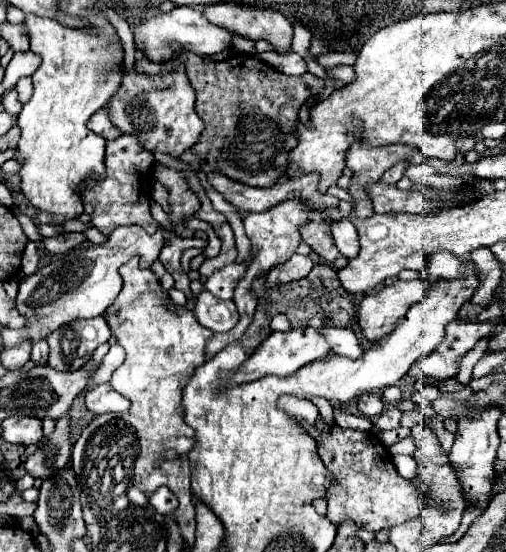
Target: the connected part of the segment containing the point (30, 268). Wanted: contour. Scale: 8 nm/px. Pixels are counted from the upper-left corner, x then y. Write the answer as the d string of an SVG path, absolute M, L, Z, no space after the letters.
M28 240L21 260L21 270L26 276L32 275L37 271L39 264L39 254L36 243Z

